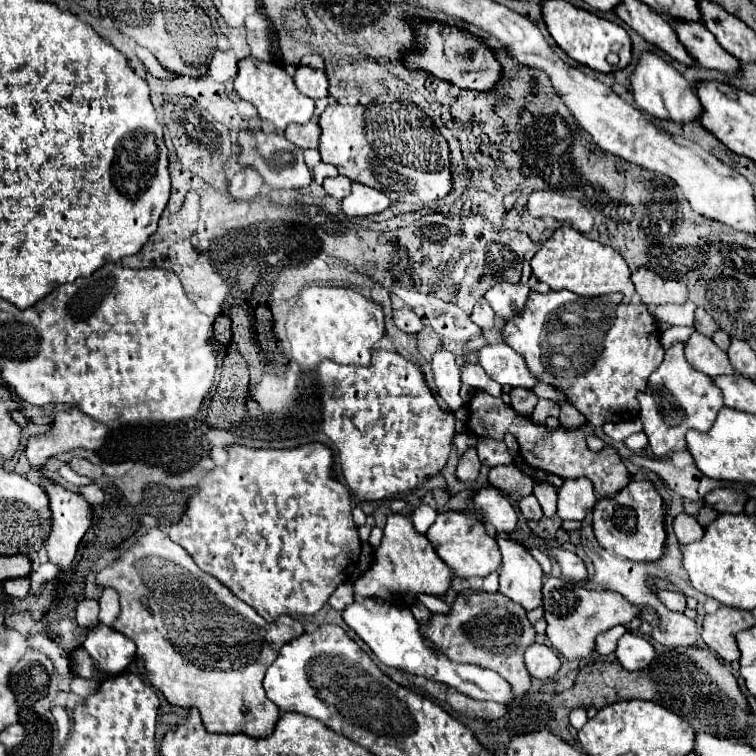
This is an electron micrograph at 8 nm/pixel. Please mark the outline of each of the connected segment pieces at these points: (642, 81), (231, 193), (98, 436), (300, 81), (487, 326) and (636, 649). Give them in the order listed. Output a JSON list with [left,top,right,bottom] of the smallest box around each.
[[631,52,703,124],[227,170,263,202],[25,408,109,472],[293,66,329,98],[471,300,495,330],[615,632,655,670]]

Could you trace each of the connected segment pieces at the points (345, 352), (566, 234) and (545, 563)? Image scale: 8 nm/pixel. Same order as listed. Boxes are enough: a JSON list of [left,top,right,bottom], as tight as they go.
[[287,286,385,372],[531,226,635,304],[528,548,552,574]]

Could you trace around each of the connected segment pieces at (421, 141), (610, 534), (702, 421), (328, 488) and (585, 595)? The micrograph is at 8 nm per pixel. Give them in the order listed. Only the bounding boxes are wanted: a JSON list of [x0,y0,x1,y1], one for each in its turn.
[[319,100,451,204],[593,480,665,562],[637,342,723,458],[169,442,361,622],[543,576,637,660]]

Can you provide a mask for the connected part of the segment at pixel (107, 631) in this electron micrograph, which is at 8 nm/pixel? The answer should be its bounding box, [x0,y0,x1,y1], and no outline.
[83,624,137,674]

